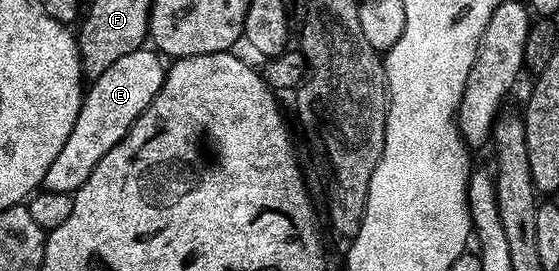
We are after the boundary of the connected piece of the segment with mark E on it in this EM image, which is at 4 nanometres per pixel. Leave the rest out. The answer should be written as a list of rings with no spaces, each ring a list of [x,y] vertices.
[[[141,48],[134,52],[126,52],[119,60],[114,60],[102,76],[91,79],[85,89],[84,100],[80,104],[78,120],[74,120],[74,128],[70,128],[70,136],[66,136],[66,144],[62,144],[62,152],[54,159],[54,164],[46,168],[43,189],[50,192],[72,194],[94,172],[94,164],[126,136],[134,120],[158,96],[164,83],[166,62],[155,49]]]

